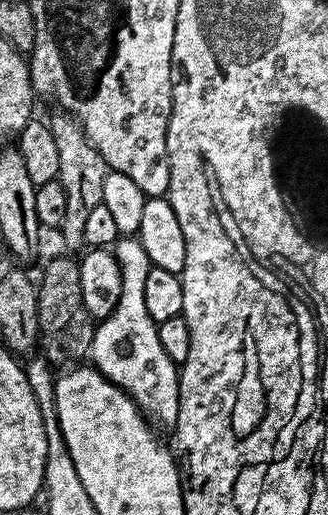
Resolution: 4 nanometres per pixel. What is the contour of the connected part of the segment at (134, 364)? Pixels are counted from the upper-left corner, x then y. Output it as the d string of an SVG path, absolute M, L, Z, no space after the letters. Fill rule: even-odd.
M122 236L114 243L112 253L116 264L120 264L120 300L116 300L116 308L112 308L108 317L101 319L95 325L88 353L89 361L109 382L119 386L138 405L147 419L153 420L159 427L160 425L177 427L180 370L160 344L158 323L152 320L152 316L148 316L148 303L144 301L144 283L148 281L148 272L151 268L148 252L144 252L144 244L140 244L137 236Z

